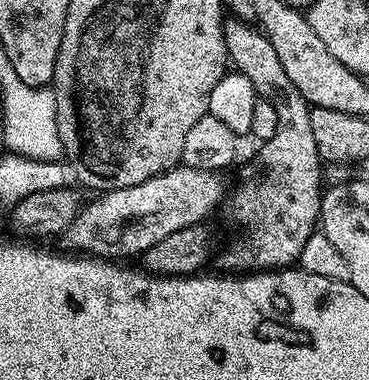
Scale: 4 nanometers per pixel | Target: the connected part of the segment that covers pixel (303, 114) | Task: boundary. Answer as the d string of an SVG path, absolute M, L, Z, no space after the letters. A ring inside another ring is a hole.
M235 19L225 20L224 38L226 39L226 51L231 68L241 73L253 84L257 98L262 101L272 101L274 111L278 111L278 131L274 139L263 142L259 146L260 161L264 164L264 170L253 181L244 181L236 190L231 190L232 217L240 224L240 238L225 251L221 252L220 265L224 271L243 271L244 273L258 273L273 269L286 269L295 266L302 255L302 247L306 247L306 239L310 239L312 233L317 232L320 219L320 199L322 185L320 187L320 168L322 162L318 143L314 143L314 131L310 131L310 106L306 99L294 87L294 82L286 75L274 46L270 39L260 32L255 24Z

